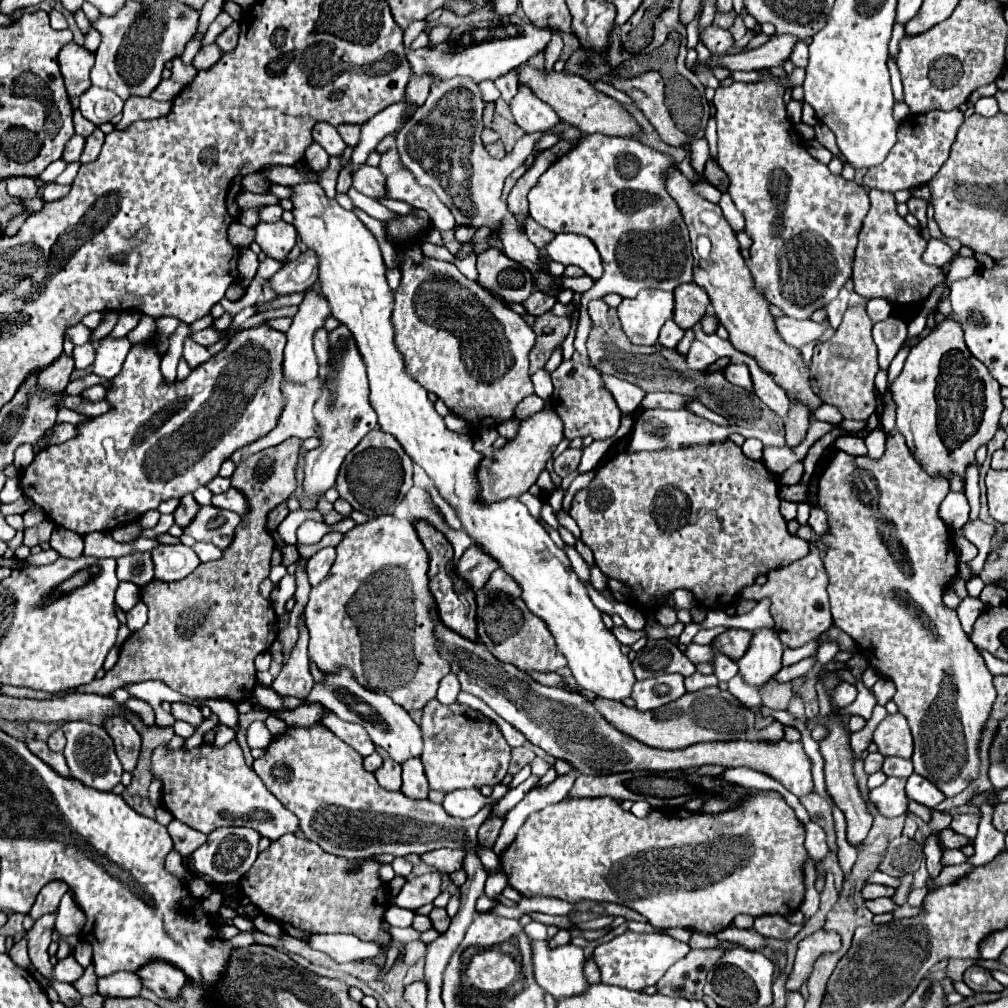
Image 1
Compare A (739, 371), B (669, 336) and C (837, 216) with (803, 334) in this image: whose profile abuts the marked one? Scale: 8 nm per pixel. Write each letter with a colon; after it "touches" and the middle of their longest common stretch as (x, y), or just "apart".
A: apart
B: apart
C: touches (796, 318)

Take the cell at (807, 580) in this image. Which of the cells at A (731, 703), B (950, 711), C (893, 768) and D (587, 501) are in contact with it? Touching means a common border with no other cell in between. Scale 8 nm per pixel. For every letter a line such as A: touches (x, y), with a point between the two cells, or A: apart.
A: apart
B: touches (827, 590)
C: apart
D: touches (791, 562)

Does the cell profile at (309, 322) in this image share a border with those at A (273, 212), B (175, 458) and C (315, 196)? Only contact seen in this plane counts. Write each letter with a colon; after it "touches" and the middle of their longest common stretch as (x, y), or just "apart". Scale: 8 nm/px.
A: apart
B: touches (283, 356)
C: touches (327, 300)

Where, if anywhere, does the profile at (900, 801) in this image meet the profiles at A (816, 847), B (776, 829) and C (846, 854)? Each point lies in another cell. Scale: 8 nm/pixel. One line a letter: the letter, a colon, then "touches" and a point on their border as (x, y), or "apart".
A: apart
B: apart
C: apart

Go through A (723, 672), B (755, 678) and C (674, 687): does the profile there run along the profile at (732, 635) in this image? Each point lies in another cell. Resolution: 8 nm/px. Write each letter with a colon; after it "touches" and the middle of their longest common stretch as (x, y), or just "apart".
A: touches (724, 654)
B: touches (747, 647)
C: apart

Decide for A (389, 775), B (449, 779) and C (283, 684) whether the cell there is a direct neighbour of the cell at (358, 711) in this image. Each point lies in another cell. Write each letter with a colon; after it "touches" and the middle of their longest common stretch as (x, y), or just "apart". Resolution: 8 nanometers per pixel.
A: touches (395, 760)
B: touches (422, 740)
C: touches (297, 696)

